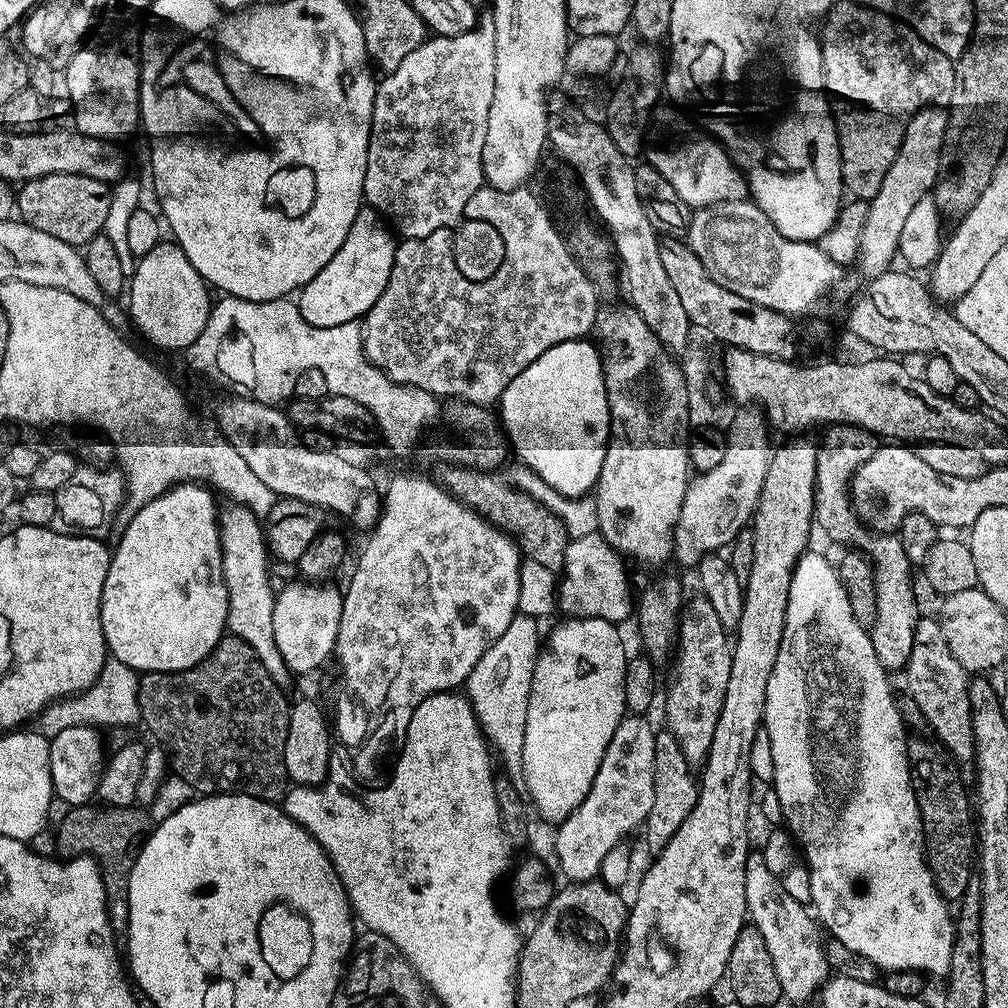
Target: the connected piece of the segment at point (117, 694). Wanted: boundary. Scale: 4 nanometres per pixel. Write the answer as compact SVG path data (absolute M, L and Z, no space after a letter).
M119 669L119 674L103 671L89 688L83 690L86 698L77 693L48 704L37 717L39 730L46 738L57 736L70 727L81 725L130 726L140 721L139 677L131 669Z

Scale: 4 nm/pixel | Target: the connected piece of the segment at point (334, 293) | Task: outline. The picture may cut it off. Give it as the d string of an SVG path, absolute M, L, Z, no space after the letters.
M362 206L357 212L348 232L334 256L326 266L318 272L310 283L304 285L297 295L296 312L304 321L316 328L337 328L342 324L357 321L367 315L378 296L384 290L391 266L393 266L395 241L392 242L389 229L381 222L377 212L367 206Z

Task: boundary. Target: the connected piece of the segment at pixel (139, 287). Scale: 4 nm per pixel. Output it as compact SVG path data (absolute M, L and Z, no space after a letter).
M143 210L127 215L123 230L130 256L136 258L145 255L132 280L130 276L132 320L136 323L137 330L154 347L161 348L164 352L183 353L192 343L197 342L206 326L210 304L204 301L205 289L194 279L192 267L188 265L180 247L172 242L156 244L158 226Z

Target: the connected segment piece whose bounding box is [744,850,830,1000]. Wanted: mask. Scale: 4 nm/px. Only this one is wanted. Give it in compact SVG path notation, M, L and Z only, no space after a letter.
M752 850L745 857L744 885L749 921L770 954L781 995L785 999L788 997L798 1000L806 1000L811 995L813 997L820 982L829 977L830 963L824 944L818 938L817 925L811 913L804 910L806 908L803 903L790 898L782 890L776 881L776 875L765 864L763 851Z

